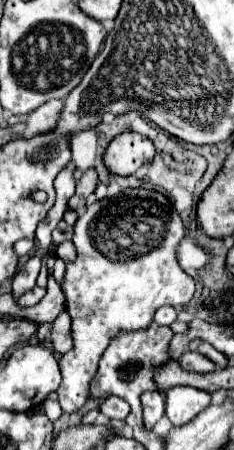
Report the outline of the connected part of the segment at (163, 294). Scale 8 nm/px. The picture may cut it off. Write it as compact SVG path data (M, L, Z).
M128 188L122 190L116 198L104 198L88 206L76 222L74 238L78 258L74 264L66 264L64 274L64 296L66 308L72 316L72 336L74 348L66 352L60 360L62 384L58 388L58 402L64 412L76 412L84 406L88 398L88 384L96 374L98 360L102 352L108 348L110 338L118 330L140 330L150 326L154 312L160 306L174 306L184 308L194 294L194 278L186 274L174 256L178 242L184 238L184 222L176 214L174 206L154 190L146 188Z

